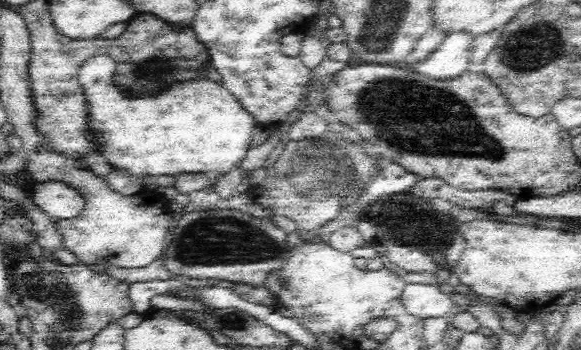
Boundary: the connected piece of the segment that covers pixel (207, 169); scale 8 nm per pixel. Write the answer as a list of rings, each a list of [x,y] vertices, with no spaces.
[[[99,55],[85,61],[79,71],[79,82],[85,90],[85,98],[91,110],[90,129],[100,145],[100,154],[111,165],[123,170],[123,173],[139,178],[157,178],[161,175],[175,178],[179,175],[197,173],[217,177],[231,173],[233,169],[239,169],[251,148],[256,121],[221,83],[207,78],[195,79],[181,82],[181,85],[175,85],[167,89],[167,93],[159,95],[123,95],[113,85],[113,63],[107,55]]]

